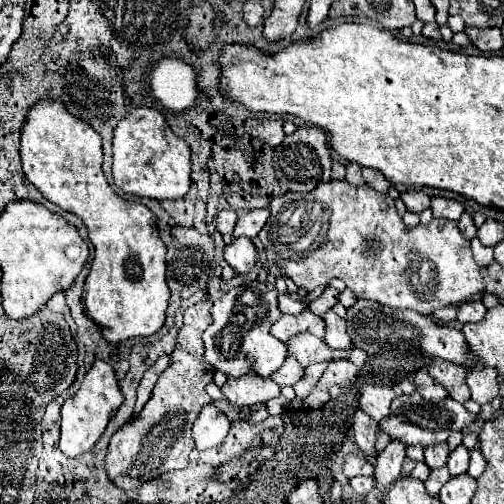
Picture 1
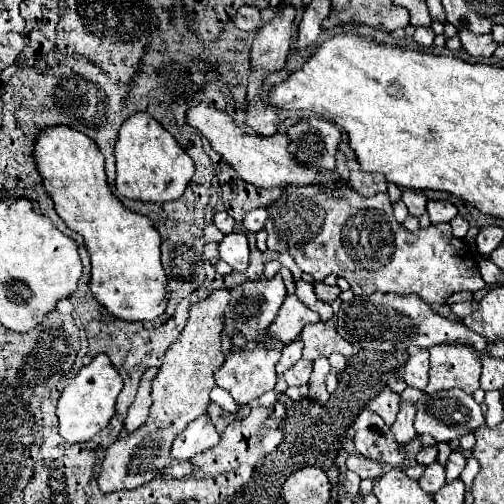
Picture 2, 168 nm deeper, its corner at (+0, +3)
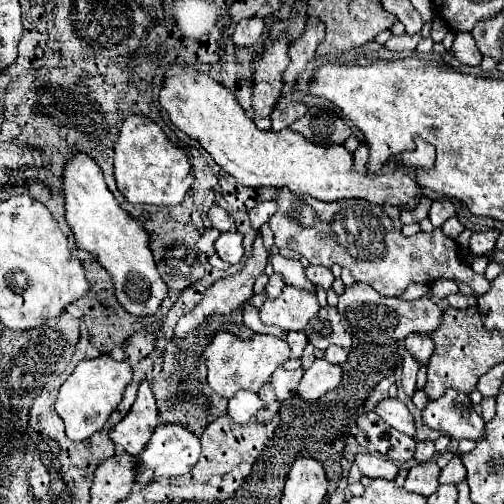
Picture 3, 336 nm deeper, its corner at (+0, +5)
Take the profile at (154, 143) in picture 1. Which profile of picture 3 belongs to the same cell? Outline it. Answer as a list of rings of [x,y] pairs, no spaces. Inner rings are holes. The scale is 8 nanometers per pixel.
[[[130,115],[120,131],[120,137],[114,145],[114,177],[118,191],[130,203],[150,203],[150,205],[178,205],[190,185],[194,175],[190,173],[192,163],[186,149],[176,147],[164,131],[144,115]]]

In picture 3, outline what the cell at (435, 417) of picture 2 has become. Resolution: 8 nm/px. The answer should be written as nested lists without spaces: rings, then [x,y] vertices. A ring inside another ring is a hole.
[[[450,389],[440,399],[428,401],[422,411],[422,423],[430,429],[444,431],[452,439],[480,439],[484,433],[484,421],[470,406],[468,395]]]

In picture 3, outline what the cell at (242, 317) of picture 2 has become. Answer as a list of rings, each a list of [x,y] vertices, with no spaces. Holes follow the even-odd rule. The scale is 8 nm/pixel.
[[[274,273],[274,275],[270,277],[270,281],[268,281],[268,285],[266,285],[264,293],[266,293],[266,297],[268,297],[268,299],[274,299],[274,297],[278,297],[278,295],[280,295],[282,287],[284,287],[284,281],[282,281],[282,277]]]

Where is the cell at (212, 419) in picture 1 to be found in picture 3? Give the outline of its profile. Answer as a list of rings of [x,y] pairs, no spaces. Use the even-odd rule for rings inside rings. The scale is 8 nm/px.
[[[160,423],[154,429],[150,445],[140,453],[138,471],[152,469],[154,477],[176,477],[188,473],[198,457],[202,445],[200,437],[182,423]]]

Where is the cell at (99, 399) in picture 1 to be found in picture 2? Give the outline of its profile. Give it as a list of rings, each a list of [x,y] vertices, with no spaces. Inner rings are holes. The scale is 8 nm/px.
[[[100,353],[92,359],[92,363],[84,365],[74,379],[68,381],[64,387],[58,405],[56,405],[56,415],[60,423],[60,435],[68,443],[84,443],[90,441],[98,431],[102,431],[110,419],[114,417],[114,407],[116,407],[116,397],[122,391],[124,383],[120,373],[114,369],[110,359]]]

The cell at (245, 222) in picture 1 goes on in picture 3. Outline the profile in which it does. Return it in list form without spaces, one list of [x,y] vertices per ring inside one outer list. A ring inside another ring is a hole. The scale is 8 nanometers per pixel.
[[[266,201],[266,203],[260,203],[260,205],[256,205],[254,209],[250,209],[248,215],[250,215],[250,225],[252,225],[252,229],[258,231],[264,223],[268,223],[268,219],[270,219],[274,213],[276,213],[276,203],[274,203],[274,201]]]

